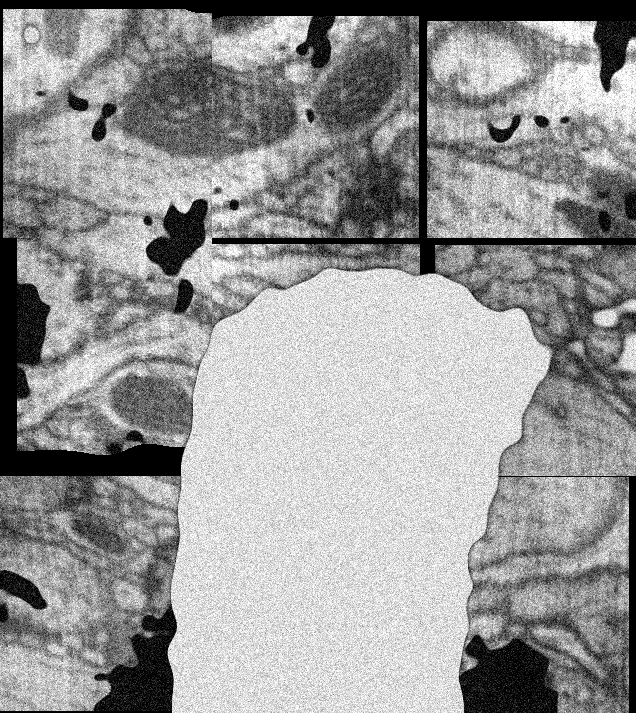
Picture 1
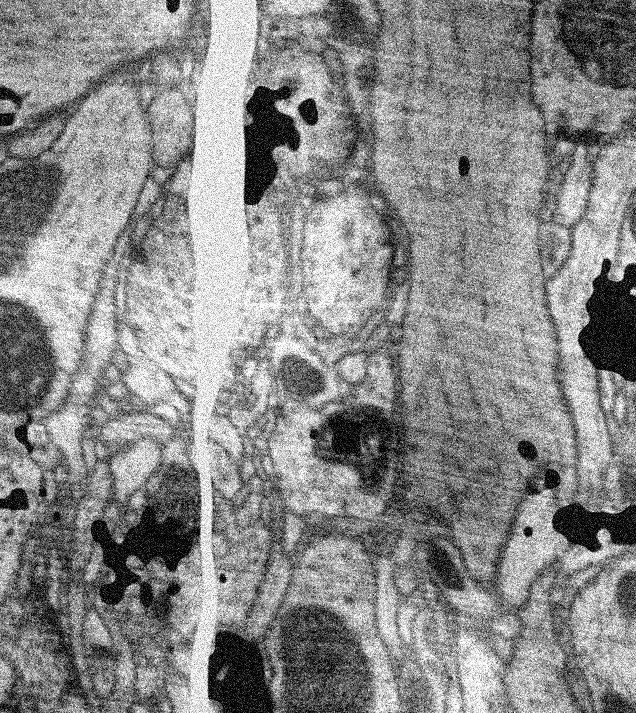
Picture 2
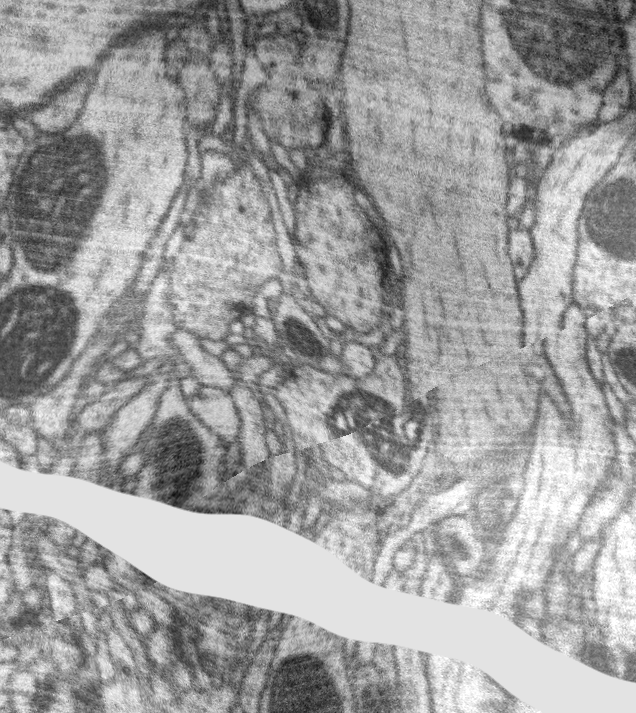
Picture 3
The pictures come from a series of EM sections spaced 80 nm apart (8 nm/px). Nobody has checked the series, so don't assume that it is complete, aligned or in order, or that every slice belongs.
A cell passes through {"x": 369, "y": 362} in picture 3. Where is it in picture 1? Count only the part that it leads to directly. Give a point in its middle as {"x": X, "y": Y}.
{"x": 125, "y": 595}

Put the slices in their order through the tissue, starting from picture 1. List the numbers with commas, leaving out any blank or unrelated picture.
1, 3, 2

